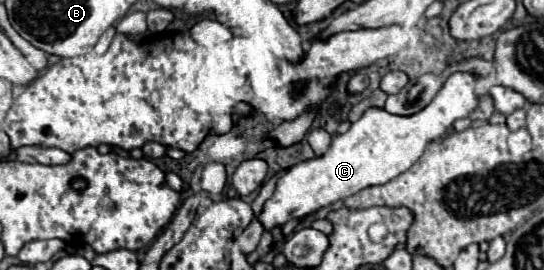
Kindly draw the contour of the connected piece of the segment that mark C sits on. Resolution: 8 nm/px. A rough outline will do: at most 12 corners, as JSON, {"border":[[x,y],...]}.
{"border":[[449,75],[397,117],[367,109],[323,157],[287,169],[259,221],[305,219],[415,165],[479,105]]}

